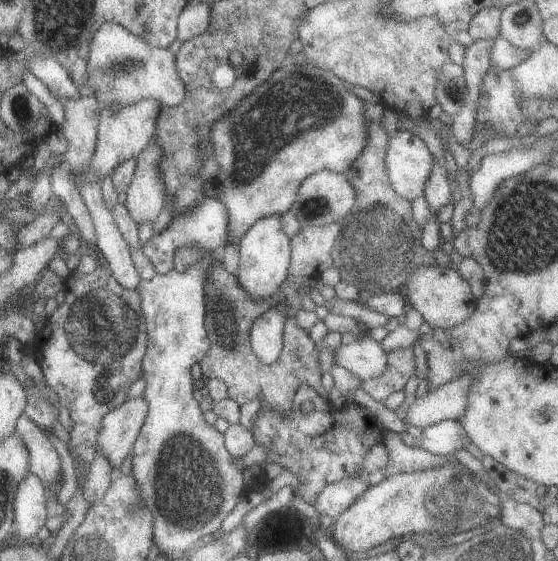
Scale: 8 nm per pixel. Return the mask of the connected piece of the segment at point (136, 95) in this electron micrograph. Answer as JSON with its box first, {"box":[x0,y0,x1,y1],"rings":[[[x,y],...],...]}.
{"box":[85,21,185,108],"rings":[[[106,21],[94,31],[89,42],[85,60],[85,83],[93,89],[94,98],[100,108],[110,103],[120,106],[129,105],[142,99],[154,99],[159,101],[160,106],[173,107],[183,99],[185,89],[175,69],[175,54],[169,49],[150,46],[119,24]]]}

